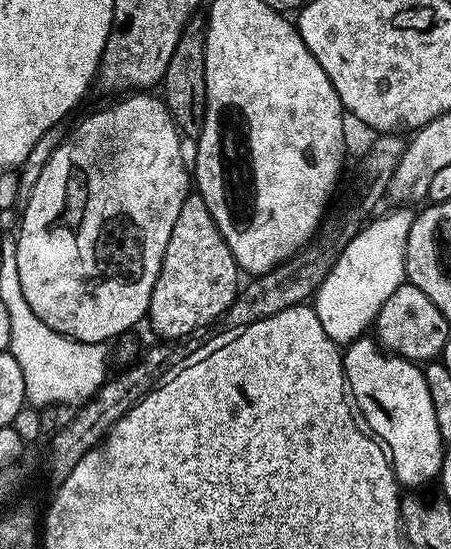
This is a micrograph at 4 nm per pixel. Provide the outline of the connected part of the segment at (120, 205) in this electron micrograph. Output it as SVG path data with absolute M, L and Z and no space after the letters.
M164 106L158 107L157 120L117 120L113 112L97 112L87 117L70 136L62 139L61 145L51 154L35 182L32 194L24 201L25 217L21 220L21 232L17 236L19 281L23 297L35 312L36 318L51 330L79 343L105 344L109 339L112 341L133 330L129 328L146 319L151 290L157 281L171 230L179 218L185 197L191 192L191 172L187 164L181 161L180 139L179 129Z

